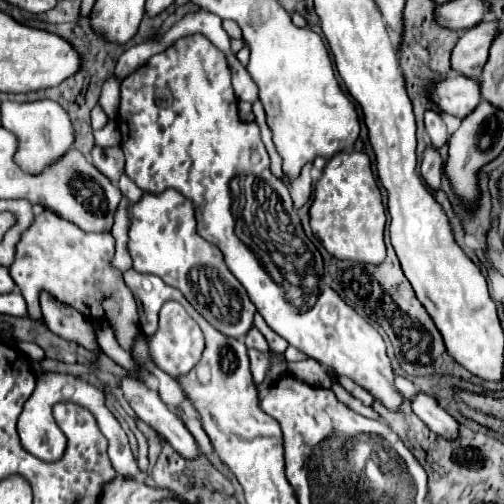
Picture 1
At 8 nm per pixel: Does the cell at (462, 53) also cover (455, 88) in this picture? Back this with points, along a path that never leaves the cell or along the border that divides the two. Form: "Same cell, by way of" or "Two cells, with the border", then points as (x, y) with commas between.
Two cells, with the border (452, 71), (457, 71), (458, 73), (464, 74), (465, 76), (469, 76), (469, 78), (480, 79)

